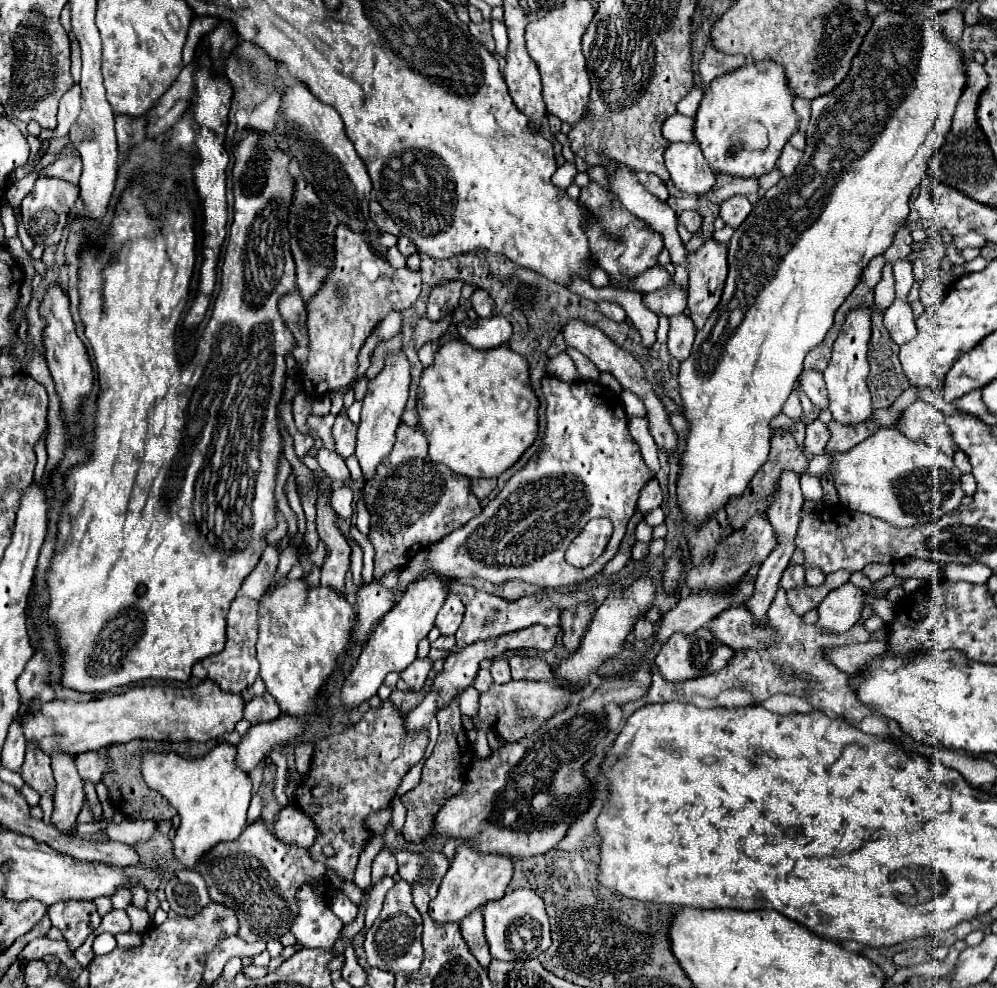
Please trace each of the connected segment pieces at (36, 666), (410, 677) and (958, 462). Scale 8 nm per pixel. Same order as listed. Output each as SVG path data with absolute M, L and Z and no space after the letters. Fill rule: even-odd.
M34 654L16 682L22 706L28 708L32 702L44 704L44 702L54 700L54 692L48 686L46 678L48 678L48 664L46 664L44 656Z
M416 658L406 670L400 672L400 678L410 686L412 692L424 692L426 688L426 678L428 672L432 670L432 660L430 658Z
M958 448L955 451L954 464L962 474L971 473L972 468L970 460L968 460L968 456L966 456L966 452Z

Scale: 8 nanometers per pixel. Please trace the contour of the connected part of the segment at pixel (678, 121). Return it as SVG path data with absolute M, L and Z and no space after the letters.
M674 114L664 122L662 134L670 144L672 142L692 142L694 140L692 126L694 126L692 118L682 116L682 114Z

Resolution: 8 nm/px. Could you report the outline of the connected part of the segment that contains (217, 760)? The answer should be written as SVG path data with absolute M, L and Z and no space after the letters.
M218 742L206 756L184 760L178 754L144 754L142 776L152 790L158 790L180 816L180 828L174 836L174 856L188 868L214 844L236 840L246 828L248 806L252 798L252 780L236 764L236 746Z

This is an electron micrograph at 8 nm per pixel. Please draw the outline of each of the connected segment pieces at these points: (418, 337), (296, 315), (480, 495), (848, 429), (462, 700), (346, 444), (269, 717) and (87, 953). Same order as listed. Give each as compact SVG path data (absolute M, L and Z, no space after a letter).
M446 314L444 318L440 318L438 322L430 320L430 318L420 318L416 320L416 326L414 326L414 334L412 334L412 340L414 340L414 348L420 350L426 342L430 340L436 340L440 336L446 334L448 326L452 324L452 314Z
M292 292L290 296L280 300L280 314L298 342L298 346L294 350L294 358L296 358L298 370L302 370L306 364L306 358L308 358L308 326L306 326L308 312L306 312L306 306L298 292Z
M496 478L486 480L470 480L470 490L478 500L484 500L496 488Z
M870 418L868 422L862 424L840 424L840 422L828 422L828 428L832 432L832 438L828 442L828 452L846 452L852 446L856 446L858 442L866 440L868 436L872 436L874 432L880 430L878 422L874 418Z
M469 686L461 695L458 700L461 713L468 716L473 724L474 728L482 728L486 733L489 732L490 726L486 726L478 718L478 700L479 692L473 687Z
M346 412L336 416L336 424L332 428L332 436L336 440L336 452L344 458L354 454L354 446L356 446L356 424L348 418Z
M264 692L262 696L254 696L252 702L246 704L246 712L244 718L252 724L260 724L260 722L272 722L282 714L278 702L274 700L274 696L270 696L268 692Z
M88 936L86 942L84 942L80 948L76 948L76 952L74 952L76 960L82 962L82 966L92 964L92 960L94 960L94 956L96 956L94 950L92 950L92 942L94 942L94 938L96 938L96 936Z

